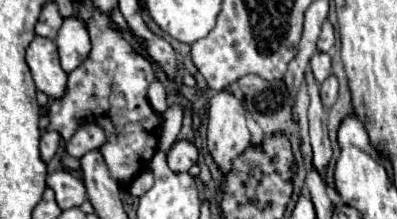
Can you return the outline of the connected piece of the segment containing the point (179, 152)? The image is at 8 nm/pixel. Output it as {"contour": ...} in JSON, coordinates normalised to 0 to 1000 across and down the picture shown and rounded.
{"contour":[[[448,644],[433,662],[423,699],[423,763],[443,790],[474,781],[499,726],[499,680],[474,644]]]}

